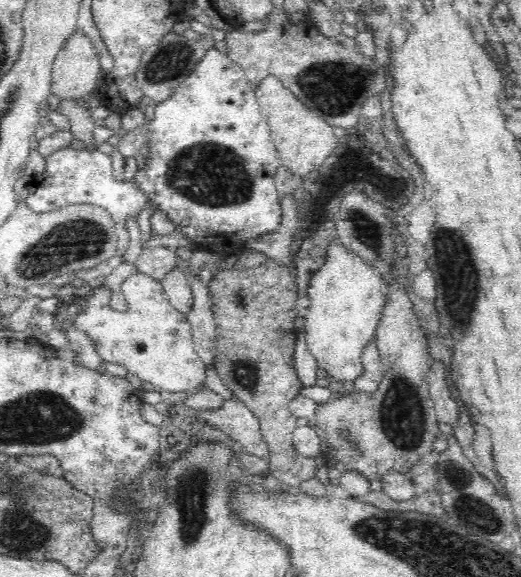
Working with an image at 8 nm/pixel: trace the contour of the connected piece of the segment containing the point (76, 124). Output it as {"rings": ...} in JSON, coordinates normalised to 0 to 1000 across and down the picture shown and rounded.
{"rings":[[[157,172],[146,175],[115,175],[115,196],[123,198],[134,213],[134,227],[146,241],[161,244],[161,258],[169,265],[186,262],[180,251],[180,222],[182,208],[177,203],[177,194],[163,184],[157,184]]]}

